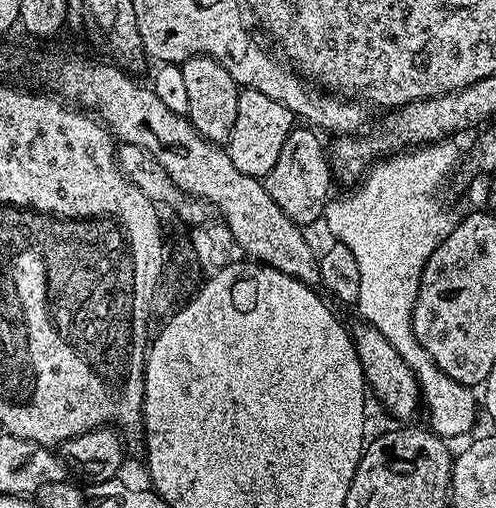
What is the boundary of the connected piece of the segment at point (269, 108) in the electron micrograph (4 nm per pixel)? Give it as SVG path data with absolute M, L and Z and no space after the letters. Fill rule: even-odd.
M244 88L237 99L237 119L233 123L231 139L225 145L227 154L233 159L233 167L247 177L264 178L273 169L286 137L291 133L291 120L291 110L280 101L269 99L269 95L256 89Z

